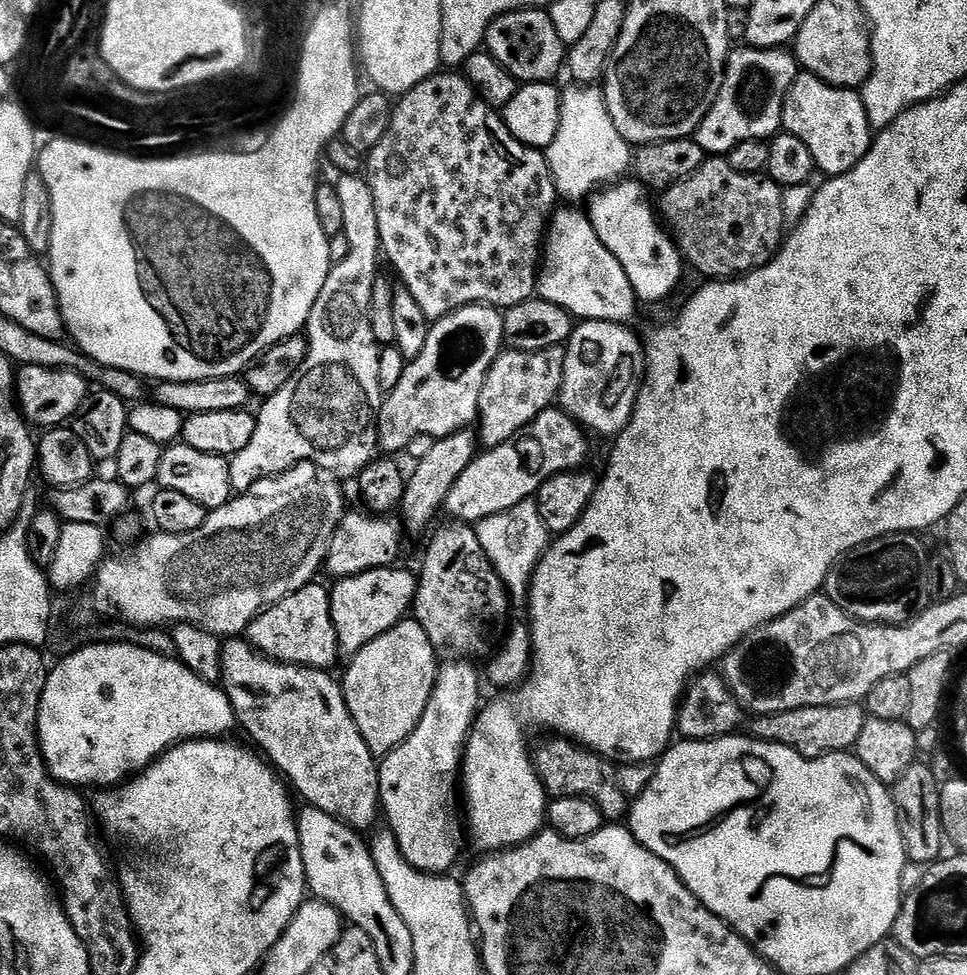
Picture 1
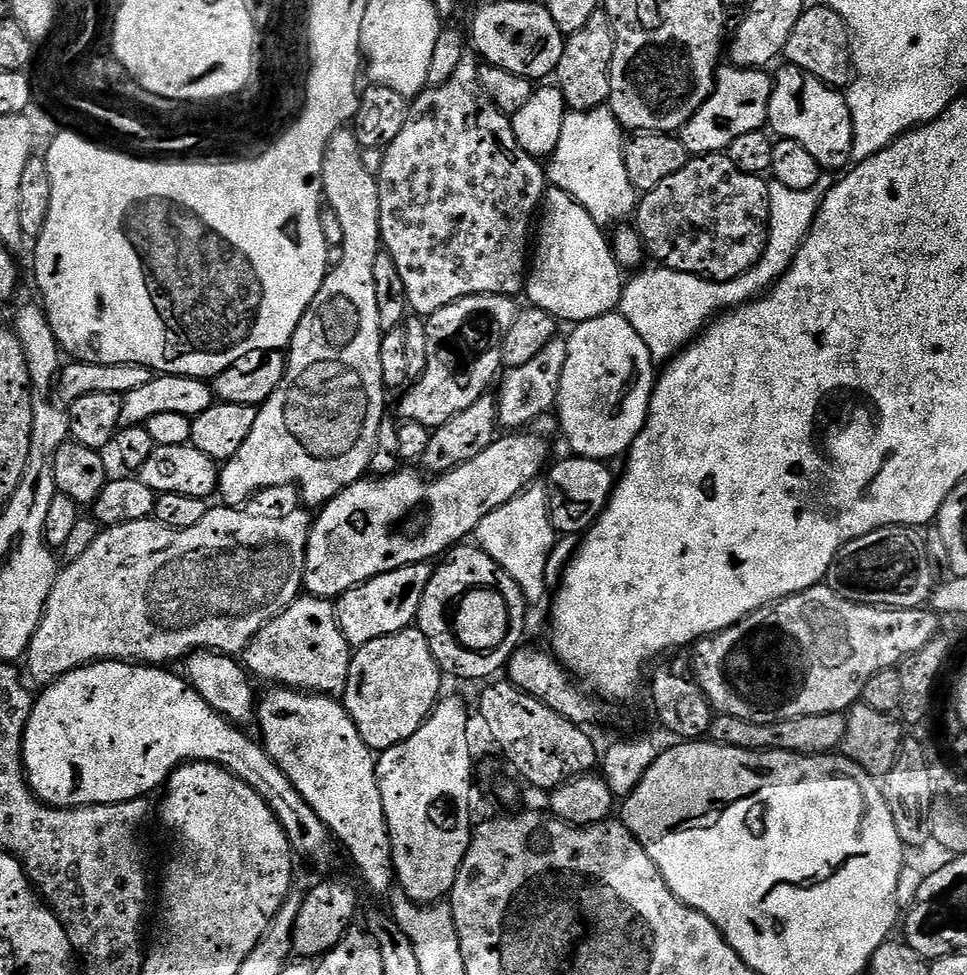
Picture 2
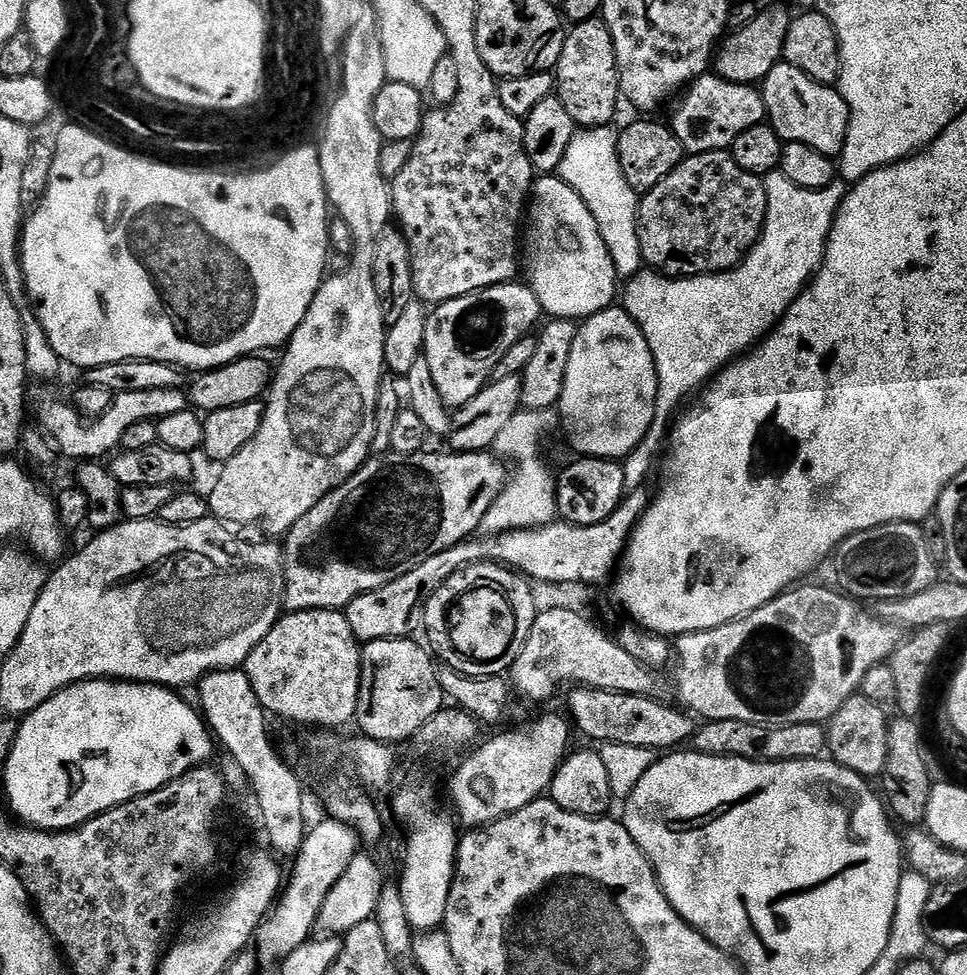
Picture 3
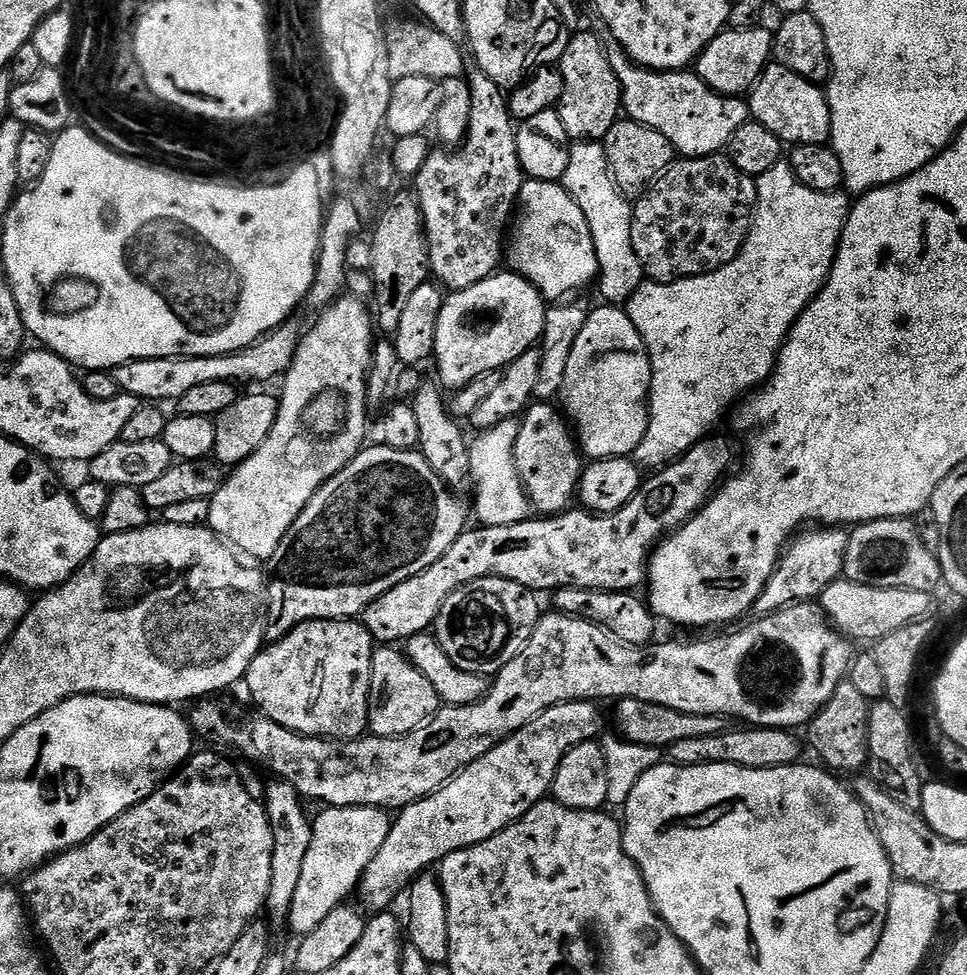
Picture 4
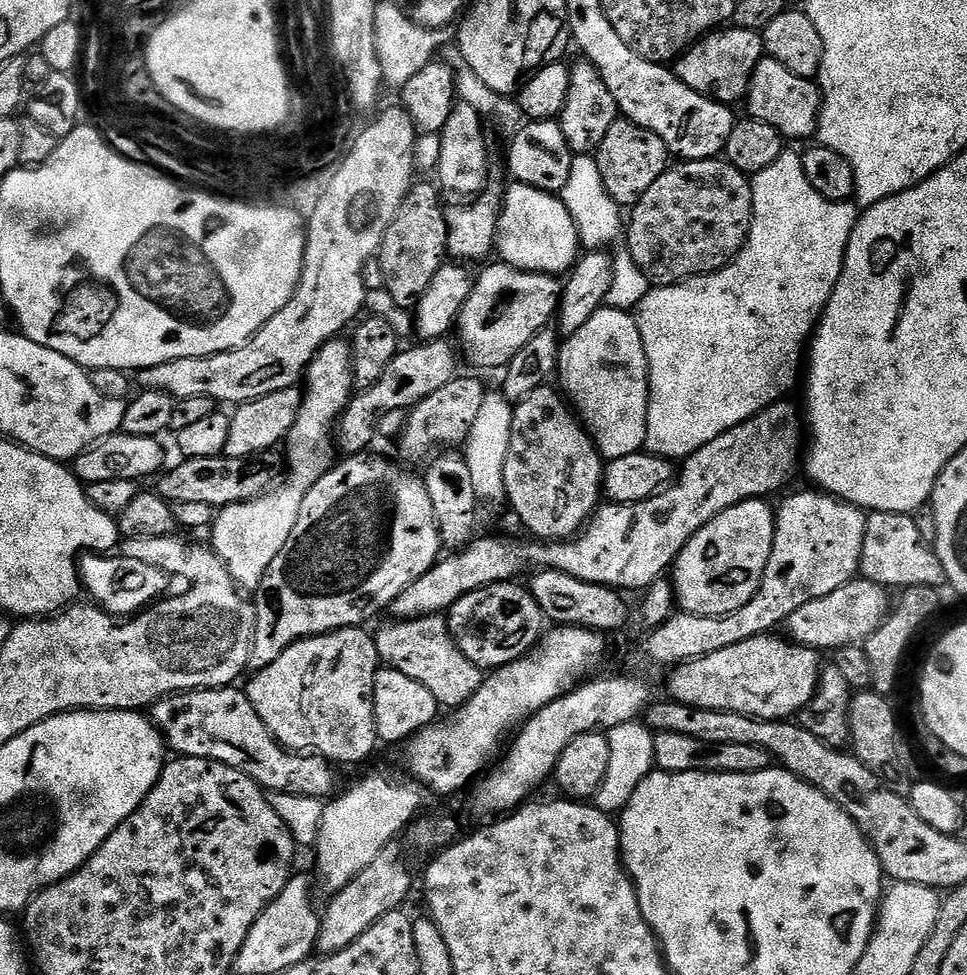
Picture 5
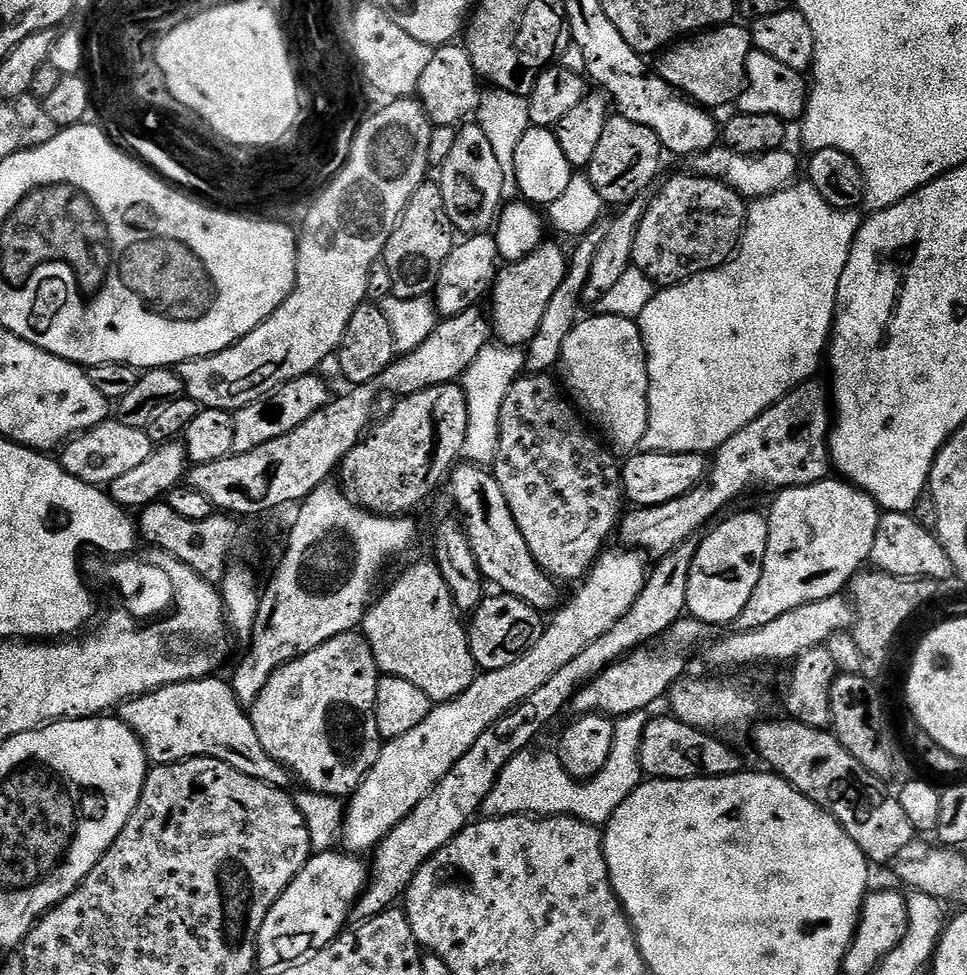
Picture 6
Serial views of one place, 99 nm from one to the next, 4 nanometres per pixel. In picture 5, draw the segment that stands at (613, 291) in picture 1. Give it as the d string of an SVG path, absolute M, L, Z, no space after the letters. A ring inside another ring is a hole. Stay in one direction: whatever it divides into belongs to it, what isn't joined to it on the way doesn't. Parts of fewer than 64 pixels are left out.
M512 182L509 185L502 192L495 255L523 272L541 272L555 277L567 273L582 252L580 235L574 218L570 218L570 210L566 210L559 195L525 184Z

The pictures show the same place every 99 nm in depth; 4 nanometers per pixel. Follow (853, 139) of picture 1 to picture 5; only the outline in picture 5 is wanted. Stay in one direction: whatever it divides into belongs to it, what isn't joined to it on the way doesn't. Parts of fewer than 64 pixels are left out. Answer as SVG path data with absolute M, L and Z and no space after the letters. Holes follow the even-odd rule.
M771 58L758 62L746 97L747 115L753 120L766 122L766 126L780 133L788 142L804 140L807 136L815 137L821 103L820 89L813 81L798 78L798 74L790 74L786 66Z

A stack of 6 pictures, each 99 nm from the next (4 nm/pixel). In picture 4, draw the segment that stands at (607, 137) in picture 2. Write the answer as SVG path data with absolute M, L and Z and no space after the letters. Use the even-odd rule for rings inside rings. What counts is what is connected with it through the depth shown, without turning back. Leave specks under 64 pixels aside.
M576 142L571 145L571 150L570 166L566 166L566 174L562 183L564 189L570 194L570 198L574 198L574 202L578 202L578 210L582 210L582 214L586 214L586 226L590 226L590 234L594 238L594 250L598 254L600 292L608 299L605 301L609 305L627 305L628 300L638 290L638 286L645 283L646 280L642 266L638 262L638 254L634 254L634 242L630 238L632 204L627 196L621 194L614 182L612 172L608 169L606 162L603 143Z

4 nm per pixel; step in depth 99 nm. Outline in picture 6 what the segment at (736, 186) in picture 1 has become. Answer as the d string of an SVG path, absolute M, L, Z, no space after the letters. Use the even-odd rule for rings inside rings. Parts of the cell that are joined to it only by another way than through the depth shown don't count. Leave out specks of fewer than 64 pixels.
M687 175L672 176L664 185L659 185L660 193L649 199L648 209L634 238L633 265L642 270L642 274L646 274L646 278L657 286L681 284L698 274L721 268L736 255L740 240L744 237L744 226L748 223L748 204L739 192L735 192L722 180Z

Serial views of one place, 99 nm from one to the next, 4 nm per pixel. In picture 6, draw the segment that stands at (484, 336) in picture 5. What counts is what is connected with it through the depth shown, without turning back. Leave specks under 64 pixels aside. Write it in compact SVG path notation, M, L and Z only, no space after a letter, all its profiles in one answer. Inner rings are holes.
M545 242L528 256L505 263L497 271L490 289L490 328L501 345L527 346L534 339L538 326L542 326L546 305L554 298L554 290L562 286L562 278L566 278L568 261L558 245Z

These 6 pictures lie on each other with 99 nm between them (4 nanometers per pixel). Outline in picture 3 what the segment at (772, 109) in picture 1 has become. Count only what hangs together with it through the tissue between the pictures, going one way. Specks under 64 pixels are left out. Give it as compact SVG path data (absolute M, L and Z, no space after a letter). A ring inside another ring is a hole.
M705 74L692 81L680 102L670 119L670 127L688 154L731 149L734 138L738 138L742 130L750 130L750 126L766 120L764 93L759 87L735 84L715 74Z

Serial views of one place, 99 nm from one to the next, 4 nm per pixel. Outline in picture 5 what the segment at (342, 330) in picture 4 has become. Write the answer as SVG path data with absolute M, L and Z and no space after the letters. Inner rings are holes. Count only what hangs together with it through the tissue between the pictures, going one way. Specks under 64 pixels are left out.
M337 338L326 342L318 350L318 354L310 362L306 373L306 383L302 388L302 399L298 418L294 426L288 432L286 447L288 447L288 460L286 456L286 472L288 468L288 477L277 483L275 487L264 493L263 496L231 504L225 508L219 509L215 520L212 522L210 535L210 547L220 561L228 567L228 572L232 575L232 580L237 588L245 593L255 593L259 588L266 570L270 570L270 562L278 558L282 546L286 546L286 538L290 538L290 530L294 530L294 522L298 522L298 510L302 510L302 502L306 498L308 491L334 467L338 460L338 444L334 437L338 432L340 416L348 408L354 395L354 385L352 383L352 350L349 341L344 338Z

